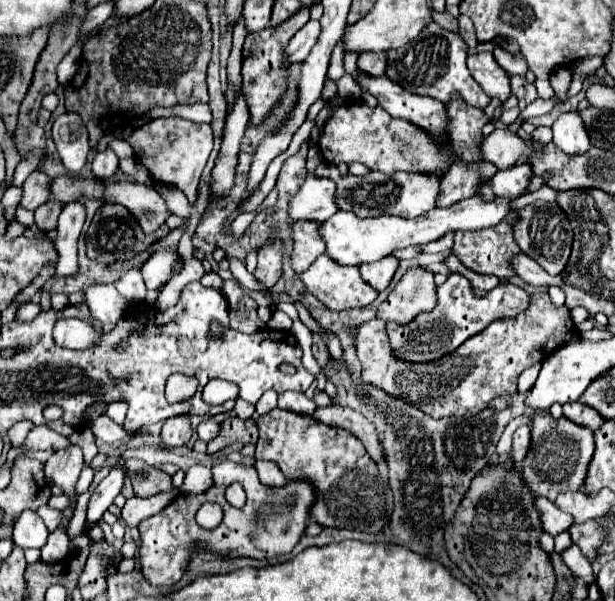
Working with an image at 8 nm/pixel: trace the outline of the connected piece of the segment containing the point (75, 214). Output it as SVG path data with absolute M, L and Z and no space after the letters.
M79 200L65 204L59 216L57 238L55 238L57 252L59 252L59 262L55 268L57 276L69 276L77 272L77 238L85 224L85 216L87 210Z

